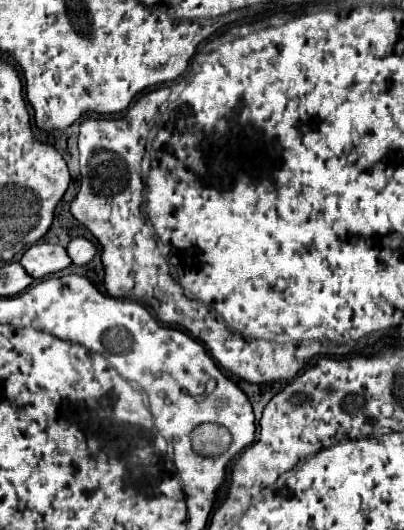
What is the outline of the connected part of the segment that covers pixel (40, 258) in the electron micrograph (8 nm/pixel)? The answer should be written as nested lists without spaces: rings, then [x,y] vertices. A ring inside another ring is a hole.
[[[36,243],[32,245],[20,259],[20,265],[32,275],[34,279],[42,279],[50,273],[66,269],[70,265],[70,257],[64,247],[50,245],[50,243]]]

